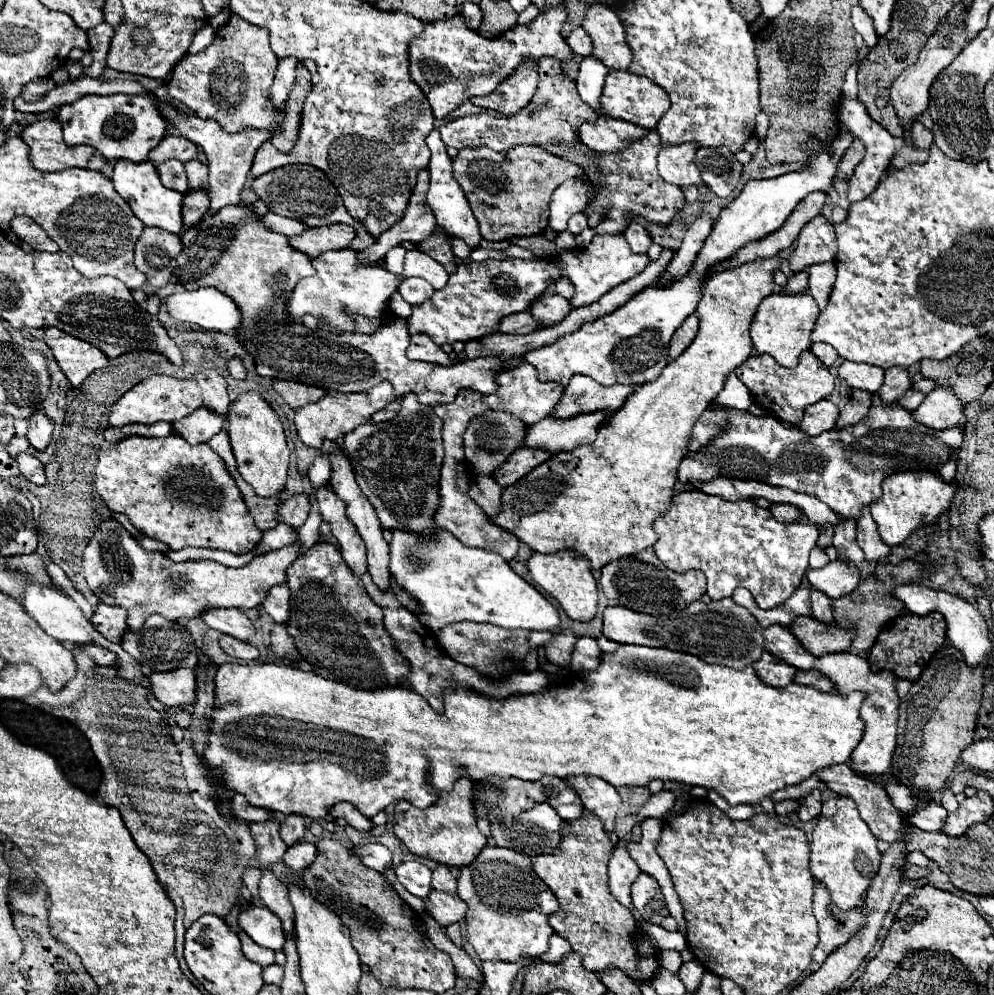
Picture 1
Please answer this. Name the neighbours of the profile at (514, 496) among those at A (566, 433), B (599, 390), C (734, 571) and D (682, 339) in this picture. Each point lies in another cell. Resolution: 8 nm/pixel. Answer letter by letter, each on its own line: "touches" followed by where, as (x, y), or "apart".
A: touches (589, 443)
B: touches (625, 399)
C: touches (660, 516)
D: touches (692, 340)

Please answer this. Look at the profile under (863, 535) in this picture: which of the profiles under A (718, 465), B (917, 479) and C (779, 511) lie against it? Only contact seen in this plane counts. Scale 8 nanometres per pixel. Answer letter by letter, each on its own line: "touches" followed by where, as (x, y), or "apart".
A: touches (861, 511)
B: touches (877, 528)
C: apart

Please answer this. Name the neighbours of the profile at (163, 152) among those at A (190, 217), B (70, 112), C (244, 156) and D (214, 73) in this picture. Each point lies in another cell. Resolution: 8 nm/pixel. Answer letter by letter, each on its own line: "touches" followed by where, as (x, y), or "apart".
A: apart
B: touches (155, 146)
C: touches (191, 141)
D: apart

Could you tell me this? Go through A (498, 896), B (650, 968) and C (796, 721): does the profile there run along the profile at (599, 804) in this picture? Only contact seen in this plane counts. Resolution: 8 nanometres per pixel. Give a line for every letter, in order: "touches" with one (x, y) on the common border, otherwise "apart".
A: apart
B: touches (596, 815)
C: touches (605, 781)

